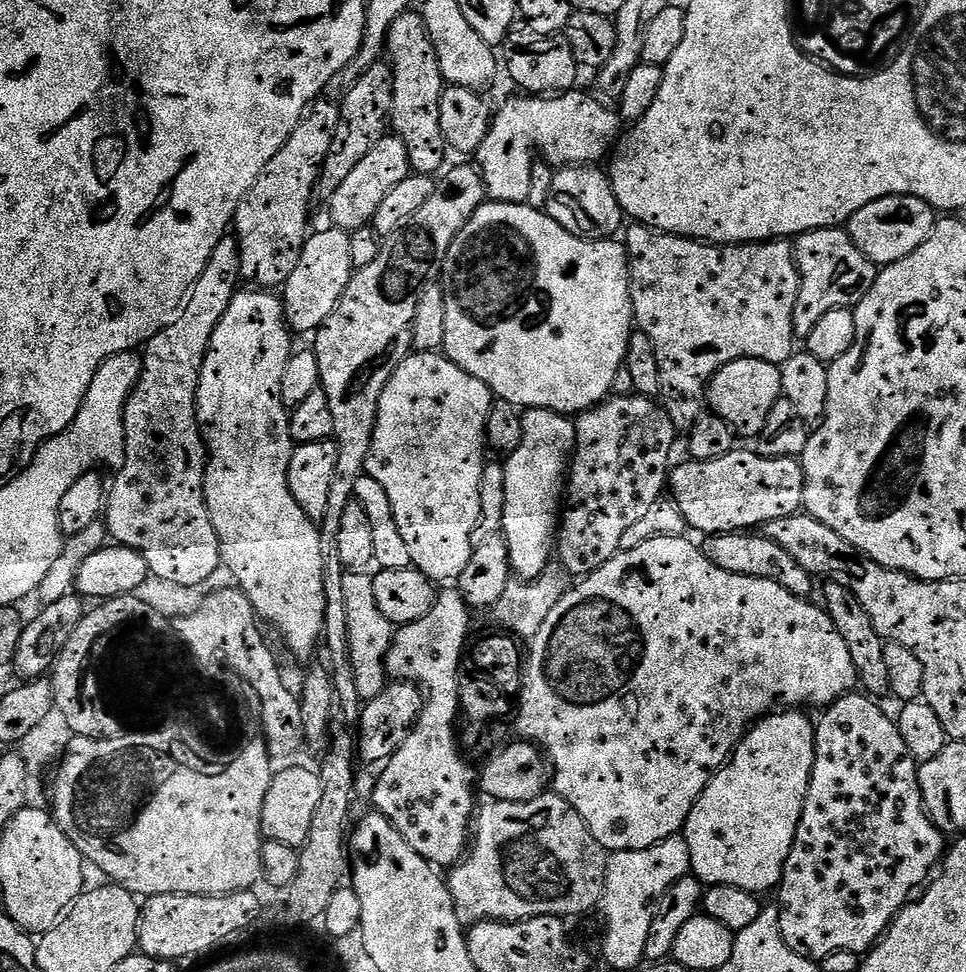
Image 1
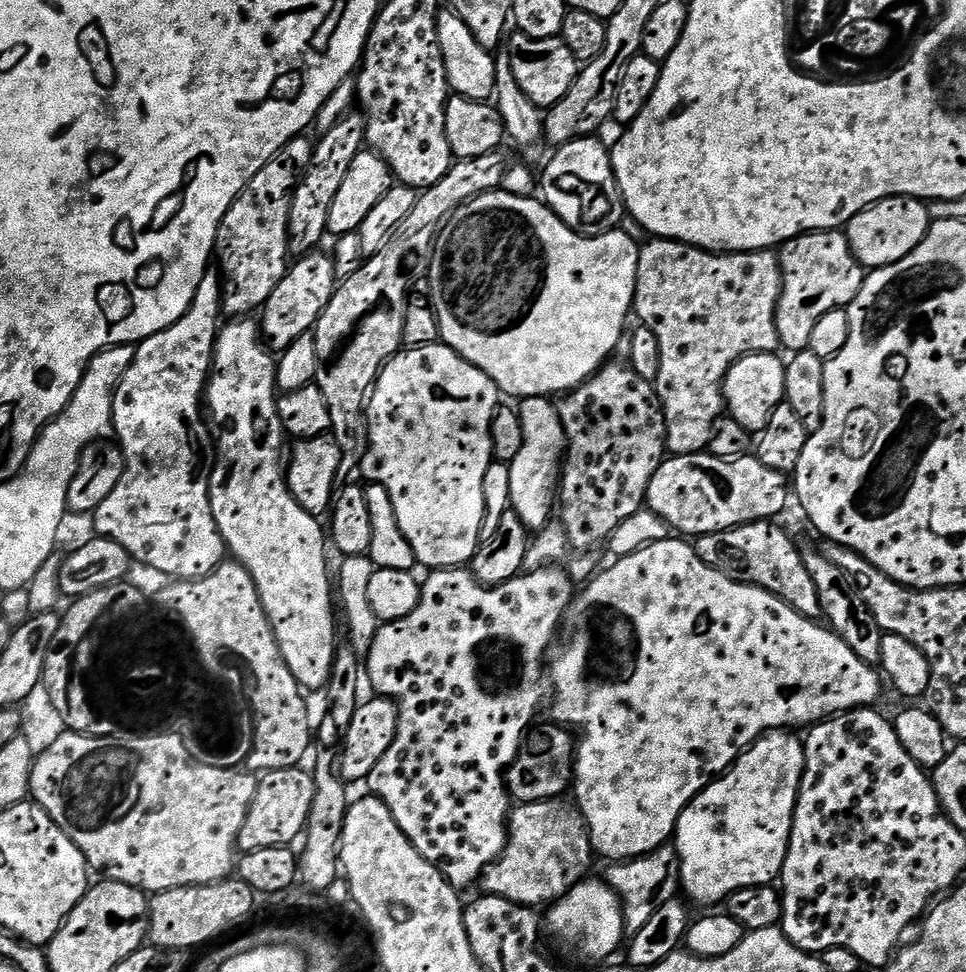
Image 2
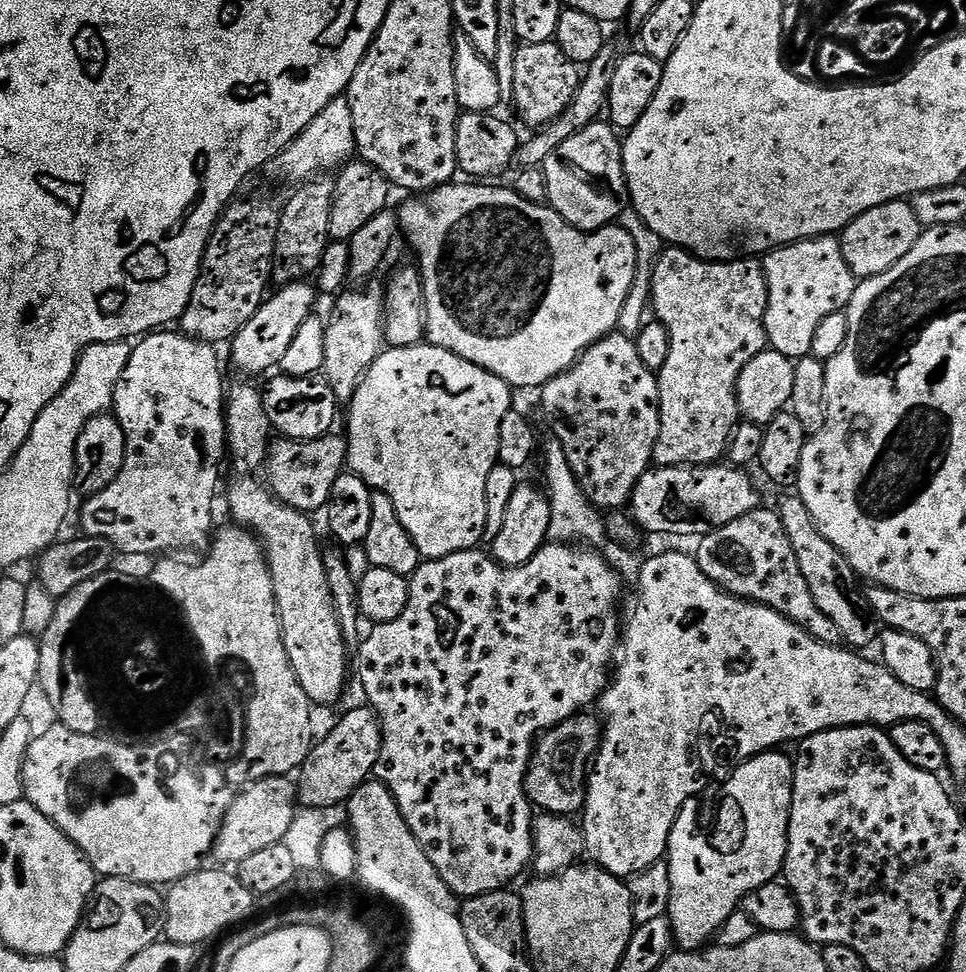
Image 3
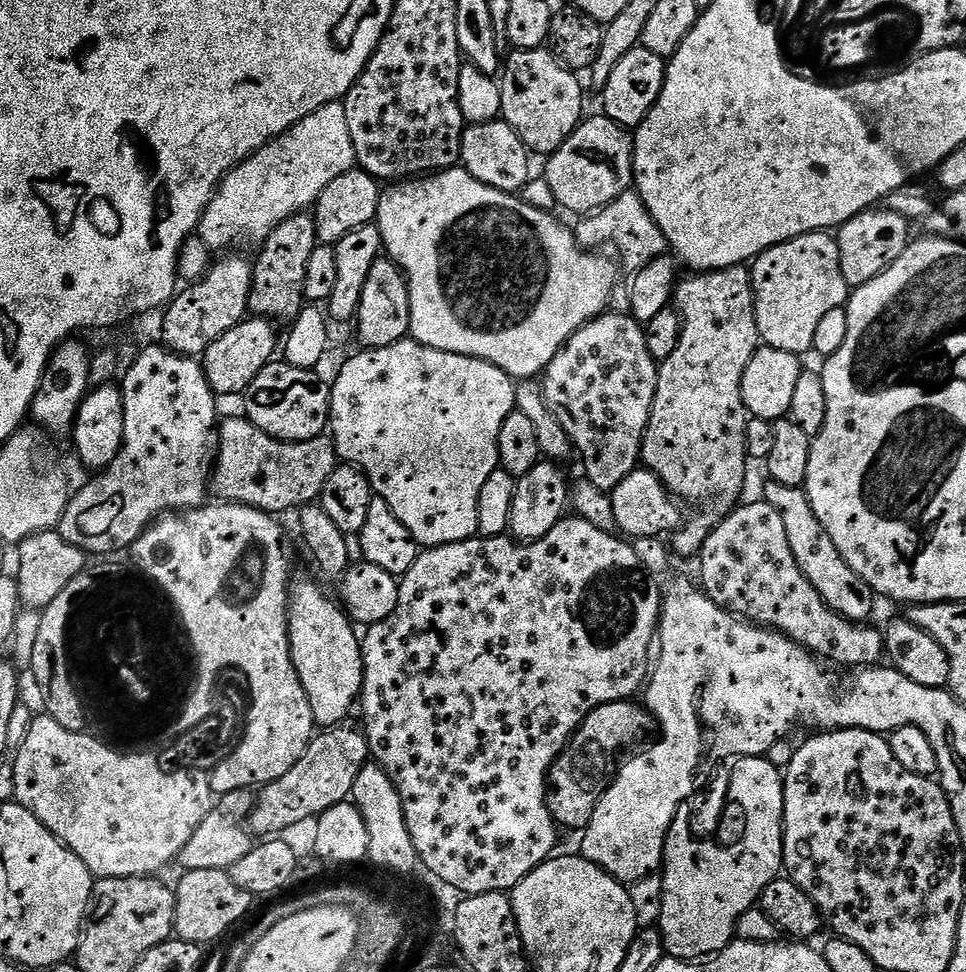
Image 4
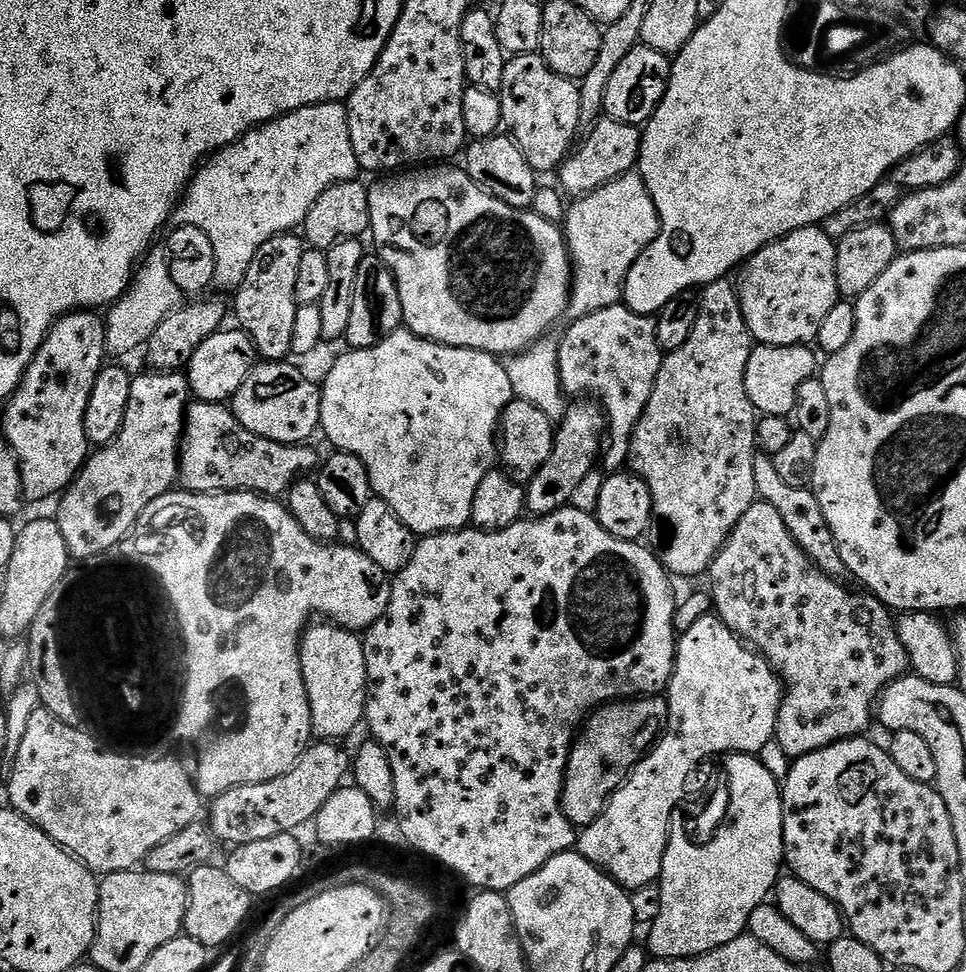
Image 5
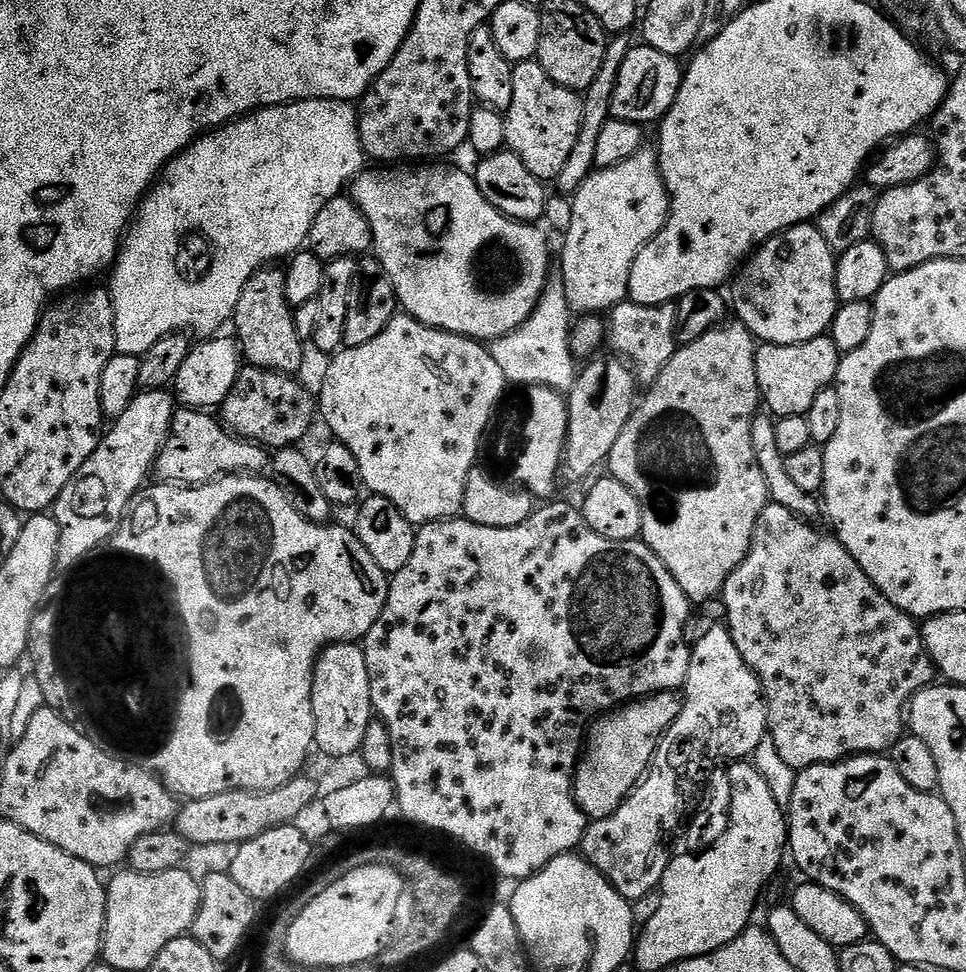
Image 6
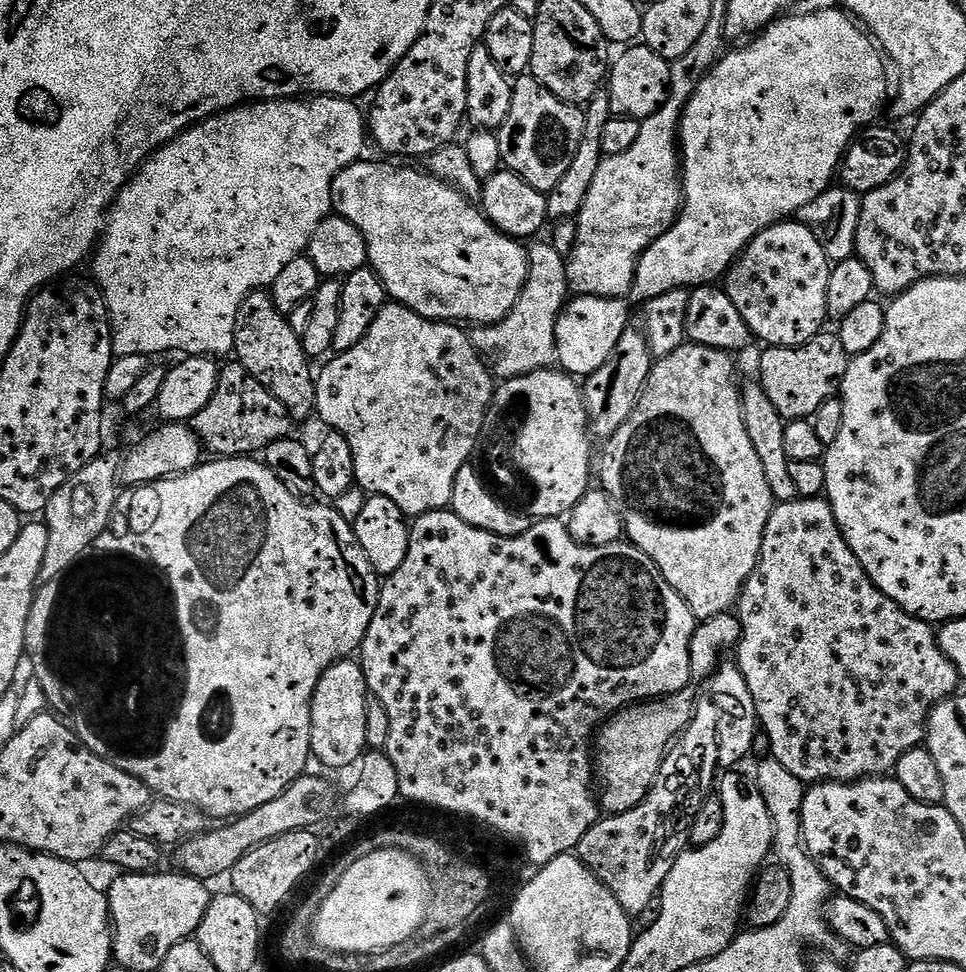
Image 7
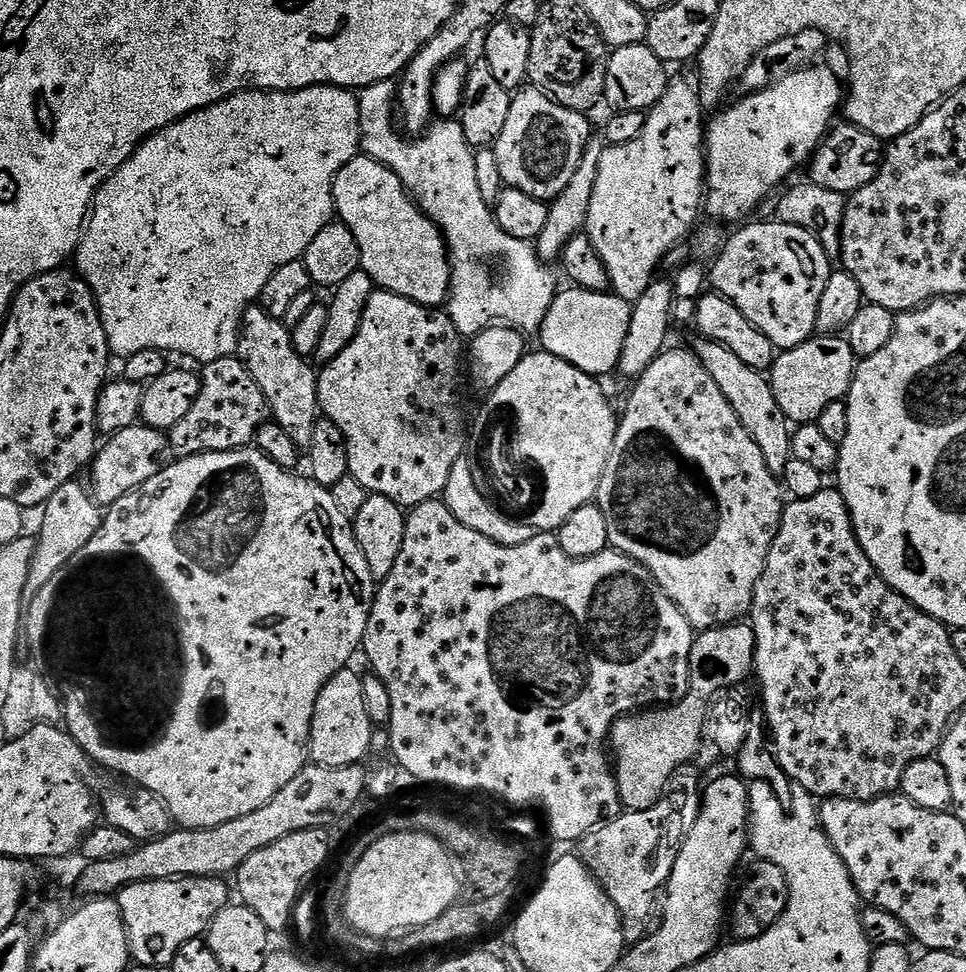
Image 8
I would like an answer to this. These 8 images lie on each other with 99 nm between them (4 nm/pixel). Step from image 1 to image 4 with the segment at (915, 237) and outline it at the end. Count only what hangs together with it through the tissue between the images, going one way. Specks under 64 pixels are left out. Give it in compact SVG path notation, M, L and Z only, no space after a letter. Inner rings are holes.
M883 206L859 212L850 218L850 222L840 225L835 237L838 242L838 258L842 258L842 278L846 278L849 289L861 288L866 282L878 278L882 270L898 262L898 258L902 258L910 243L908 228L909 220Z

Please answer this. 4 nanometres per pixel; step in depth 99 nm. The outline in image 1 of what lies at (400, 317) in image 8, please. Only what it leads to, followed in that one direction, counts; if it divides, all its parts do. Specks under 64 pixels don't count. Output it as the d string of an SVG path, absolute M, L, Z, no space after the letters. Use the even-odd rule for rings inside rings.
M413 351L394 370L394 374L388 379L380 395L374 438L370 446L366 472L367 475L374 478L374 482L380 483L382 490L386 490L386 498L390 498L390 510L394 510L394 522L398 522L398 530L402 533L402 539L406 541L406 546L410 550L412 567L418 569L422 574L426 574L426 578L430 578L440 586L444 586L443 584L447 580L456 582L463 570L466 569L466 562L470 562L470 554L473 549L472 532L476 528L476 523L480 520L480 483L486 463L484 431L493 403L494 397L486 385L478 382L478 378L474 378L474 374L466 374L466 370L462 370L454 361L449 360L440 352Z

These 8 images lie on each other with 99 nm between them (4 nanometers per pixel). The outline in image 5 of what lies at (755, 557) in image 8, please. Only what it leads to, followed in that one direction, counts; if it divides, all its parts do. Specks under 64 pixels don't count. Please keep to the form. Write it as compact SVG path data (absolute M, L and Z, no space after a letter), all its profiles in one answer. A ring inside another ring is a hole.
M731 279L715 280L703 289L702 299L699 301L700 317L690 334L686 338L686 346L678 346L678 350L665 355L662 366L658 370L658 378L654 386L654 394L650 394L650 402L638 422L638 426L632 435L630 450L628 451L627 467L637 476L641 476L652 495L652 510L654 516L654 532L656 528L656 540L660 543L658 555L661 564L668 569L673 577L676 576L700 576L709 571L712 561L720 552L720 547L727 542L732 528L742 522L742 514L750 510L750 506L757 503L756 487L754 486L754 458L758 455L756 446L756 425L758 413L756 407L750 402L750 394L746 394L746 362L750 362L750 354L754 347L754 341L750 330L746 326L746 318L742 318L742 306L740 305L740 293Z

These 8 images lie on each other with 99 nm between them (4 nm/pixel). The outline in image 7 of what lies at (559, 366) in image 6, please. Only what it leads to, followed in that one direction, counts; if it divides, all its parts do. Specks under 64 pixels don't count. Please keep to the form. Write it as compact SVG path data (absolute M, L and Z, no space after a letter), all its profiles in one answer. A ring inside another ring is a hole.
M551 242L531 245L528 248L528 285L518 298L514 310L510 310L508 317L501 320L499 324L477 327L472 336L473 346L490 360L492 356L493 361L491 360L490 368L497 381L513 380L543 368L551 368L557 363L556 323L558 322L558 314L564 309L569 299L568 266L565 256L558 254L558 250L554 250Z

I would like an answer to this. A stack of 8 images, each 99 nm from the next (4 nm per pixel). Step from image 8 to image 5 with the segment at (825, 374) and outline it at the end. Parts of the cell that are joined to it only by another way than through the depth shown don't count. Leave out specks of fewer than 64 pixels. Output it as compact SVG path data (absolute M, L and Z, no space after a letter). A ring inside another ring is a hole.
M756 344L753 347L750 362L746 362L746 394L750 394L750 402L761 417L791 417L795 413L798 390L818 372L817 353L815 351L812 353L812 350L803 344L798 346Z

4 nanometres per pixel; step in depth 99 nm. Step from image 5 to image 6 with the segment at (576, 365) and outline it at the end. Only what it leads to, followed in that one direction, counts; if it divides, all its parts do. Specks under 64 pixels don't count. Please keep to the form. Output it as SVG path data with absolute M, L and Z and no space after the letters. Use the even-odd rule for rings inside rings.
M625 302L616 305L606 316L606 344L632 370L641 385L650 386L666 370L666 362L676 353L676 305L661 304L658 308L643 308L641 304Z

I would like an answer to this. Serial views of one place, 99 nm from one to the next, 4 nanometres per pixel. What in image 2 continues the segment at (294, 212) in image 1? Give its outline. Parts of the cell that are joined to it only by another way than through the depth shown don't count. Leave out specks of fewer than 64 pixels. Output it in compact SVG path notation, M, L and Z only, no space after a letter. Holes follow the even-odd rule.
M307 135L295 136L283 152L280 152L254 178L250 178L248 185L238 194L238 198L230 206L226 218L222 218L220 229L216 235L215 263L220 263L222 273L222 312L228 318L248 318L252 311L263 309L264 303L274 294L278 282L288 272L290 267L290 253L288 251L288 223L290 222L290 204L292 192L296 183L300 181L302 173L312 163L313 141Z

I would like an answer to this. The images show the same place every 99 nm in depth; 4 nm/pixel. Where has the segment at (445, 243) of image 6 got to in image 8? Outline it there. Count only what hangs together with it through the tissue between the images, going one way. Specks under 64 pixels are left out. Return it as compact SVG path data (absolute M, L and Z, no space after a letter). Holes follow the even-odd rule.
M391 183L385 188L368 184L357 196L352 196L350 189L341 187L335 201L339 223L354 234L360 251L360 267L370 274L377 289L410 298L427 308L439 309L447 301L452 277L444 235L408 195L407 188Z

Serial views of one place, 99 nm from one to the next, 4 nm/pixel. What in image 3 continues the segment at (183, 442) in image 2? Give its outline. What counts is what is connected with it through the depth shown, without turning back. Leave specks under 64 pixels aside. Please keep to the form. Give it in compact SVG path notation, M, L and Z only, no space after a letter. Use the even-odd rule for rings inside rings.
M157 330L133 347L112 399L114 415L126 434L129 453L118 478L106 490L83 501L80 524L85 537L104 540L116 552L153 557L171 553L168 552L171 548L196 548L209 543L220 463L224 456L226 460L226 383L216 352L219 351L213 345L176 330Z

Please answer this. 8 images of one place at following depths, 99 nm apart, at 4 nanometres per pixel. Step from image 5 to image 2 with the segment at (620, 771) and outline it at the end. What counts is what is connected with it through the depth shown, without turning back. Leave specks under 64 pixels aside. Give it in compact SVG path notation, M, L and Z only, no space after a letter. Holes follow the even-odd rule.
M537 723L524 737L524 744L516 760L506 773L506 787L509 797L517 805L533 804L543 800L559 800L564 791L574 784L574 765L576 763L576 745L573 733L569 729L555 723Z

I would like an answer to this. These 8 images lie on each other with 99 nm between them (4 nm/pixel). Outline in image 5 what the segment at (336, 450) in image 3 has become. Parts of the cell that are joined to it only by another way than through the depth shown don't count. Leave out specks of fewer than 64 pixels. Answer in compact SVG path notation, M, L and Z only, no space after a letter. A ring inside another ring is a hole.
M205 400L189 403L184 414L184 439L180 445L180 474L178 484L186 492L257 492L260 496L280 498L294 481L315 473L318 468L316 452L307 443L279 444L258 434L250 434L234 415L227 403L211 404Z

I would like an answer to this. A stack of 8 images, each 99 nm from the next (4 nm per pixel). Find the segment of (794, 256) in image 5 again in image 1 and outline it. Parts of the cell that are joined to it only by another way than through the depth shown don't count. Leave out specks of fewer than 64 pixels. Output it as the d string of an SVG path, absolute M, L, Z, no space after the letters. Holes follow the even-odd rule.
M843 227L801 232L794 240L796 268L800 271L798 302L794 302L794 334L806 338L830 310L855 309L874 286L878 266L854 246Z

